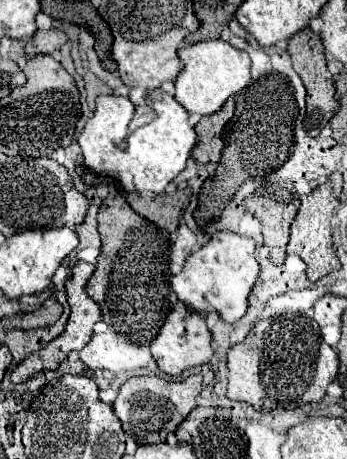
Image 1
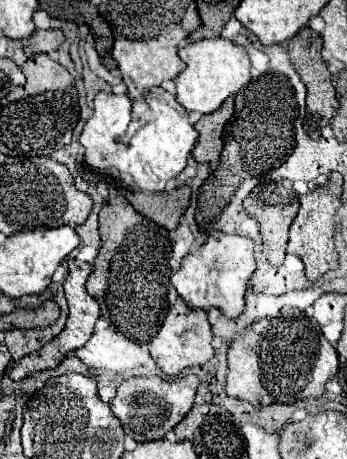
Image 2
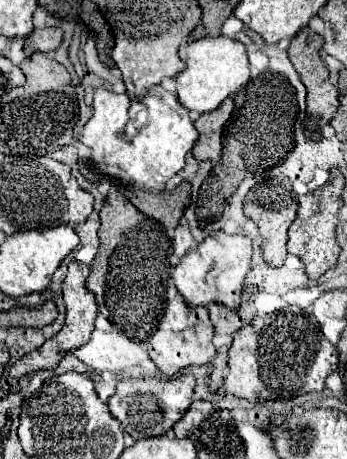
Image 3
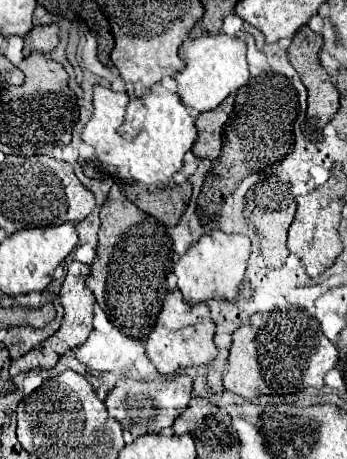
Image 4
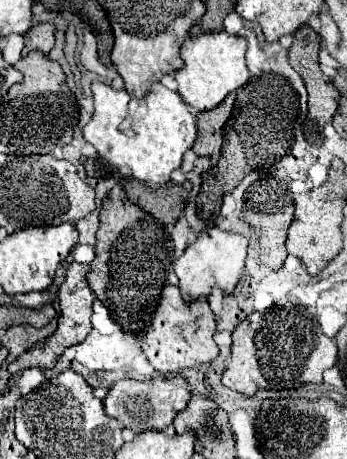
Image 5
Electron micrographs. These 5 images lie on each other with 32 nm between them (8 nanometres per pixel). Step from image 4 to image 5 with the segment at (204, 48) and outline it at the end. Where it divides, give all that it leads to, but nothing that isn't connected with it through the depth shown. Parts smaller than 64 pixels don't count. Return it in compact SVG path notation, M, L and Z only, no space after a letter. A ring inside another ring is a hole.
M210 32L198 38L188 38L180 48L180 56L184 60L184 68L174 74L178 82L178 94L188 106L200 112L216 108L230 92L244 86L250 78L246 68L246 40L240 36Z

